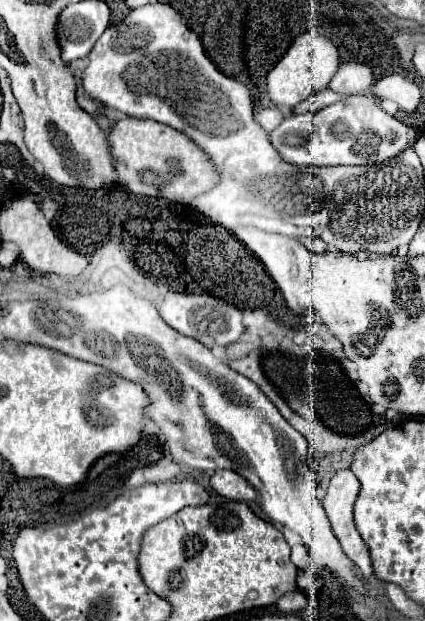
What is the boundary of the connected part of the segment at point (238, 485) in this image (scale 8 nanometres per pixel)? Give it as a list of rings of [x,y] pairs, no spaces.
[[[219,470],[219,472],[215,472],[211,476],[211,488],[219,496],[225,496],[229,500],[249,502],[249,500],[257,498],[257,492],[253,490],[253,486],[245,478],[239,478],[239,474],[233,472],[233,470]]]

